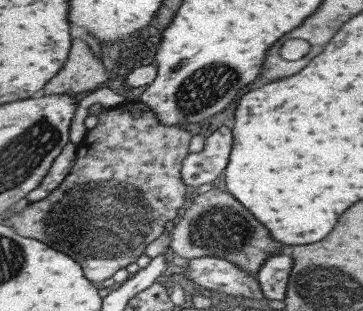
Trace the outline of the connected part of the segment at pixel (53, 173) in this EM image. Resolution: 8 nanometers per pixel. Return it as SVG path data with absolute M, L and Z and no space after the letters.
M68 141L48 166L46 175L40 180L39 186L27 193L25 199L28 203L45 199L50 192L59 187L68 175L70 167L74 165L74 160L75 145Z

